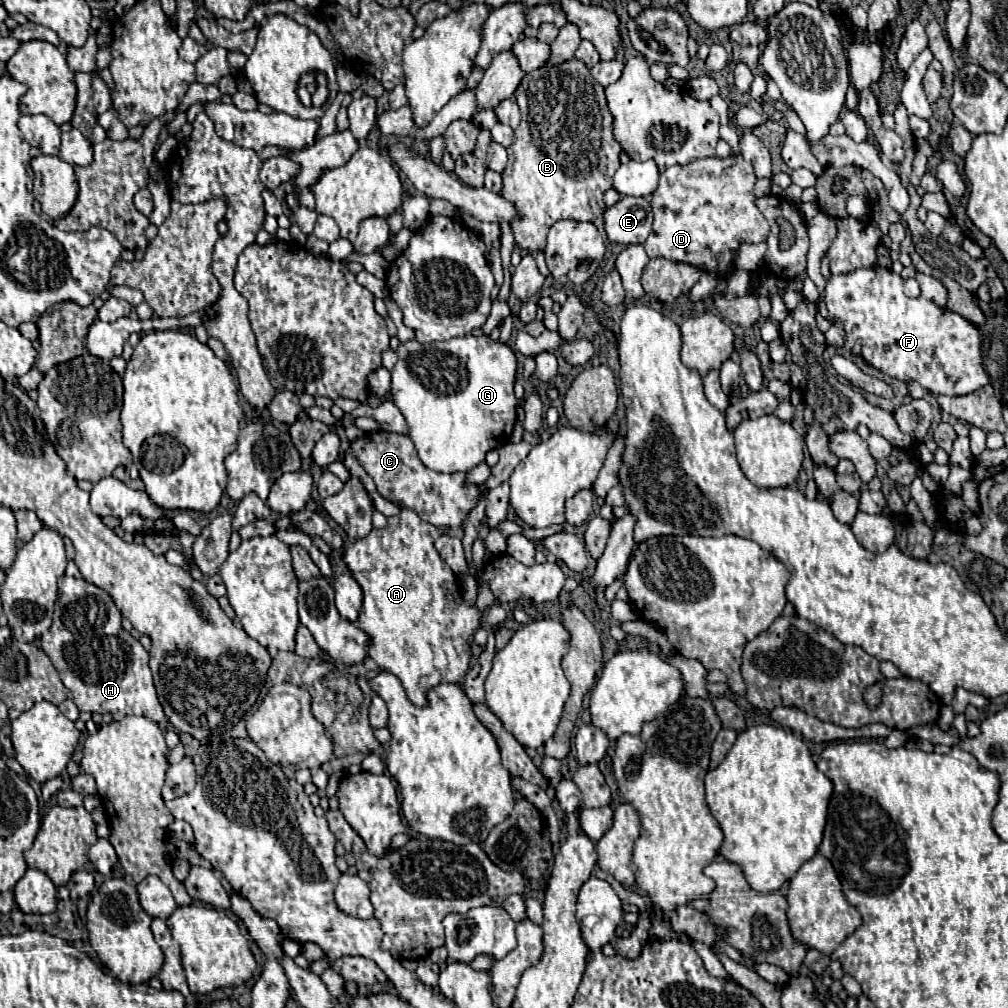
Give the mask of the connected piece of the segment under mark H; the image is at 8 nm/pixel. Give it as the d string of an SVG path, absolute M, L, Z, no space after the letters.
M73 576L59 578L53 624L41 636L41 648L51 658L81 712L111 712L113 720L121 720L127 714L145 716L153 722L165 720L155 694L147 650L123 630L121 612L113 598L95 584Z

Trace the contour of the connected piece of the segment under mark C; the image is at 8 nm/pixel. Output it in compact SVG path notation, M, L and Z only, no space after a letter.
M375 432L351 442L351 454L363 464L365 472L375 480L379 494L399 506L415 510L425 522L433 526L455 528L467 520L467 514L477 504L477 486L465 486L465 474L443 474L429 470L417 456L413 442L401 434Z

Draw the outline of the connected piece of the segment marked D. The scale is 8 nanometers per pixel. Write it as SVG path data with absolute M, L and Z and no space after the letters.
M741 154L737 156L711 156L711 158L697 158L685 166L671 166L661 174L659 186L653 192L651 208L655 214L653 230L649 238L643 242L645 252L649 258L665 258L679 264L691 264L703 272L717 274L719 278L729 278L735 272L735 254L743 242L759 244L767 240L767 220L759 214L755 206L755 170L751 162L745 162Z

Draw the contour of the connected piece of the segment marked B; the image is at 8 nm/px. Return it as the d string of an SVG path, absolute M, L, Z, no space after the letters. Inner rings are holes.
M577 58L525 74L515 90L515 98L521 106L521 124L515 130L515 142L509 146L509 164L503 170L503 198L513 202L519 210L519 220L513 220L511 224L515 242L523 250L535 254L545 248L547 232L555 222L567 218L593 222L603 214L603 192L613 186L621 144L613 138L613 116L607 108L603 86L591 78L591 70Z

